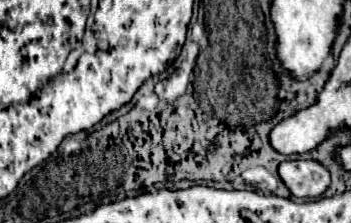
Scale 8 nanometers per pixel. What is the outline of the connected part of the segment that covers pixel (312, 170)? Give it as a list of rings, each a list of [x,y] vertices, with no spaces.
[[[285,160],[279,164],[279,176],[297,198],[317,198],[329,186],[329,172],[315,160]]]

